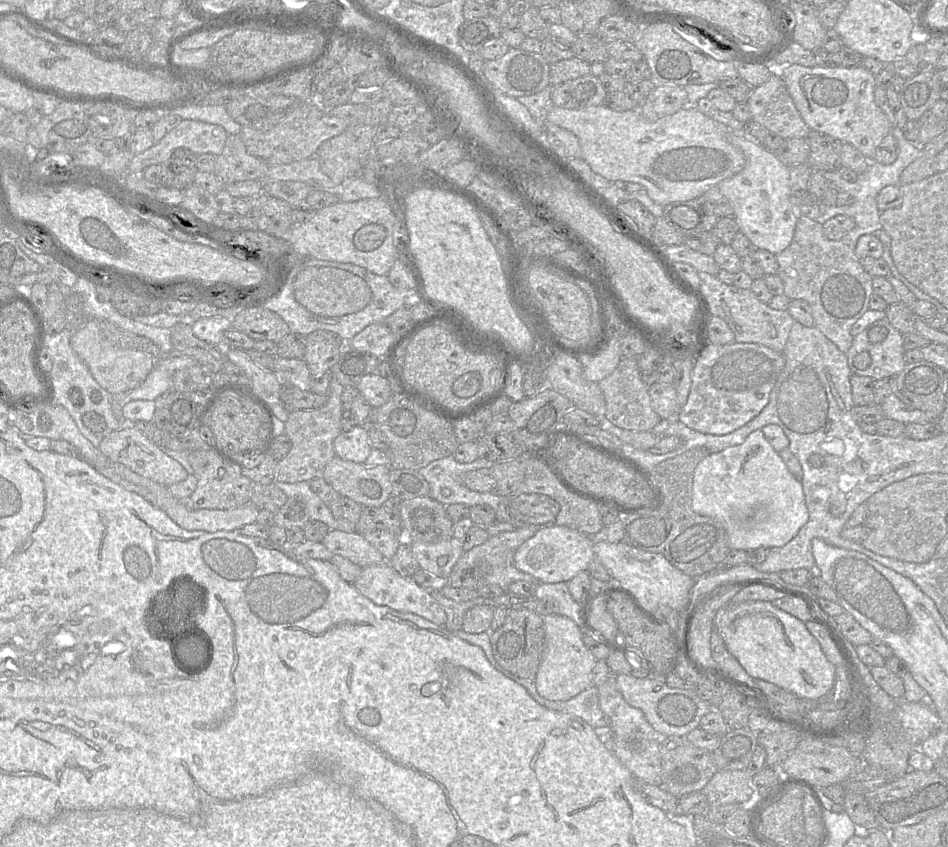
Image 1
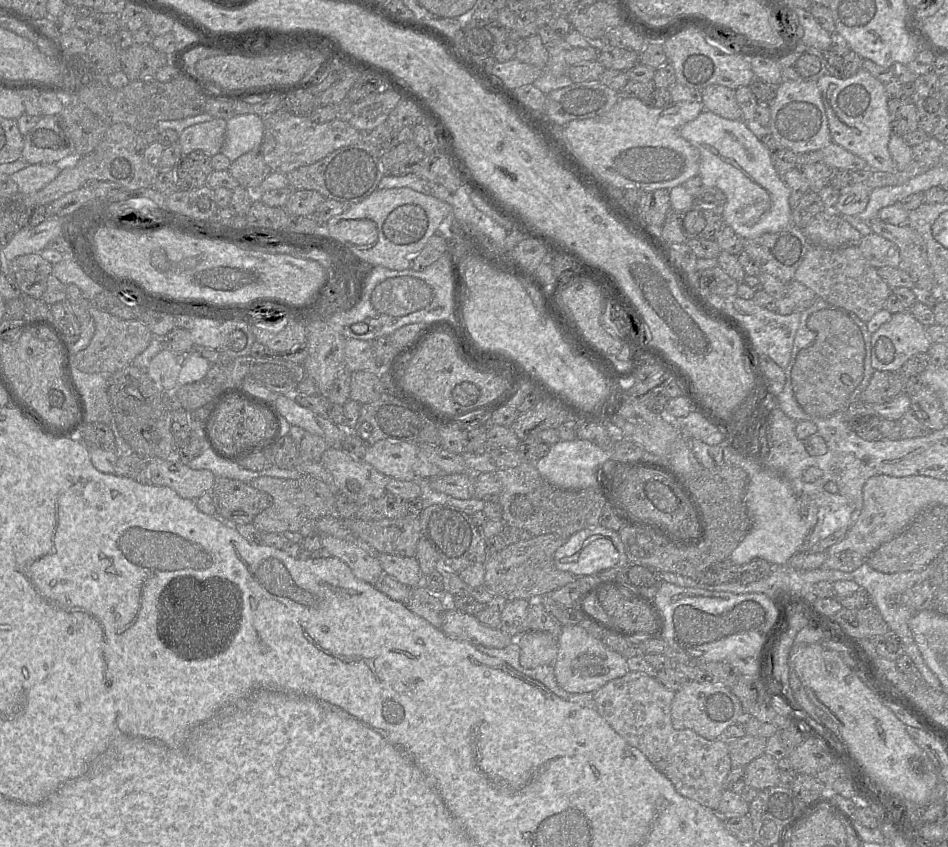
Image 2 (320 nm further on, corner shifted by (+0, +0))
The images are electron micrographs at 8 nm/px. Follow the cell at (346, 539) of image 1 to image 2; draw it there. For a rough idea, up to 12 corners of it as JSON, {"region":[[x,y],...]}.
{"region":[[378,554],[383,574],[408,587],[422,585],[416,557]]}

